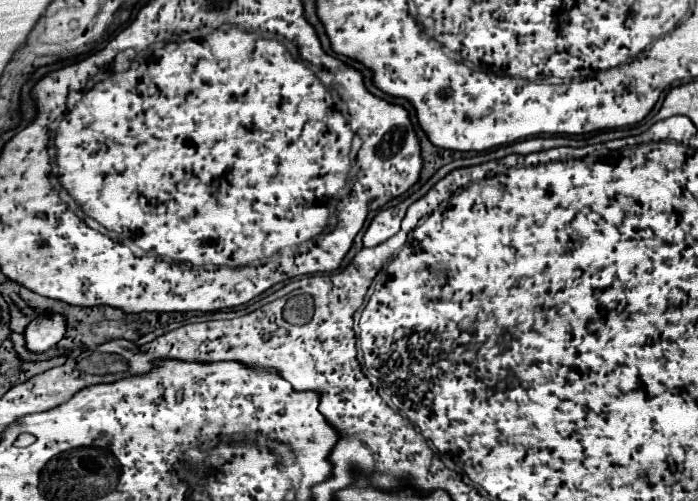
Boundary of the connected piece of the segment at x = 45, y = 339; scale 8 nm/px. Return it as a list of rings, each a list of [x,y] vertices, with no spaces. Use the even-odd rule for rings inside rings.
[[[42,315],[28,323],[24,331],[26,349],[32,353],[44,353],[54,347],[66,331],[66,323],[62,315]]]

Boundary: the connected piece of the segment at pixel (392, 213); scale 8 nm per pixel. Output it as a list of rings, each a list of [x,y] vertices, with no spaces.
[[[404,201],[396,207],[378,211],[364,235],[364,247],[376,247],[376,245],[384,243],[386,239],[390,239],[392,235],[396,235],[400,231],[400,221],[404,219],[406,207],[408,207],[408,201]]]

